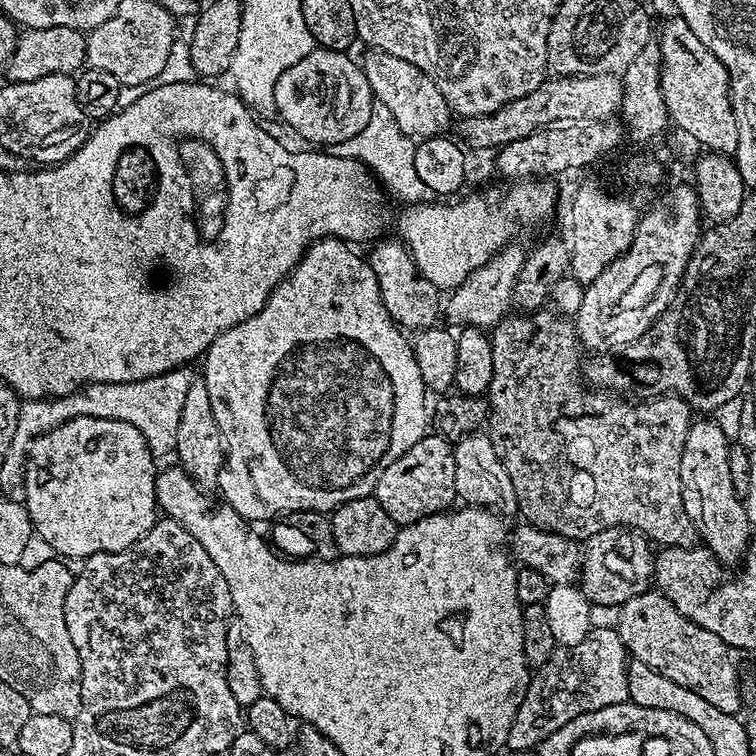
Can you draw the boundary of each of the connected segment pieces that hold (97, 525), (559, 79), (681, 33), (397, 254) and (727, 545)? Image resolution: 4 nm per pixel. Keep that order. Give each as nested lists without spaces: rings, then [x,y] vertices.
[[[83,416],[74,418],[46,434],[37,436],[30,445],[30,455],[24,465],[24,486],[22,489],[22,500],[28,509],[32,519],[32,527],[35,535],[46,539],[50,546],[61,557],[80,556],[87,558],[99,552],[121,552],[129,548],[138,538],[142,538],[154,527],[158,519],[158,503],[156,501],[156,473],[158,471],[157,461],[152,455],[152,451],[146,446],[146,438],[135,426],[130,426],[130,422],[114,422],[109,416]]]
[[[603,72],[597,76],[581,74],[579,76],[557,76],[545,78],[526,98],[518,98],[497,112],[486,116],[465,116],[459,121],[460,136],[469,149],[492,148],[499,150],[510,142],[518,142],[540,128],[583,122],[586,120],[606,120],[613,117],[624,102],[624,82],[619,75]]]
[[[679,14],[659,25],[660,89],[669,121],[676,128],[686,130],[697,145],[709,152],[735,153],[738,146],[738,126],[734,122],[732,95],[728,93],[728,75],[722,62],[702,46],[694,30],[686,26]]]
[[[396,244],[371,245],[372,253],[367,253],[368,265],[374,270],[374,278],[378,278],[378,290],[382,294],[382,306],[392,315],[392,321],[401,329],[415,334],[423,329],[433,327],[440,316],[441,289],[434,286],[420,273],[418,266],[412,263],[412,255],[407,248]]]
[[[711,419],[698,420],[689,427],[686,446],[680,459],[682,502],[686,506],[686,514],[690,514],[690,522],[694,522],[697,537],[702,541],[703,547],[712,551],[721,564],[736,566],[743,561],[744,554],[748,550],[748,541],[753,539],[754,525],[746,518],[743,499],[734,490],[734,482],[730,482],[729,437],[724,436],[720,427]]]

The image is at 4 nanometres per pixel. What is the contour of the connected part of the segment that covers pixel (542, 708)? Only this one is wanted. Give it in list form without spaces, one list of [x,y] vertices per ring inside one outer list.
[[[593,627],[577,645],[557,647],[552,657],[529,679],[524,700],[514,714],[507,751],[530,753],[559,727],[587,711],[628,700],[628,648],[615,627]]]

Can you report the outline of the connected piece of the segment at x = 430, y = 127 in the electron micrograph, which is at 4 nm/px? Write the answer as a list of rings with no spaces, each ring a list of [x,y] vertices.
[[[375,50],[369,51],[367,54],[369,56],[362,60],[362,67],[366,74],[366,82],[370,82],[370,90],[375,103],[386,106],[386,110],[390,110],[390,114],[394,114],[394,122],[398,122],[398,130],[402,130],[402,134],[413,138],[423,138],[438,136],[449,131],[448,123],[454,120],[454,113],[449,108],[442,90],[438,90],[438,86],[425,72],[418,70],[418,66],[414,66],[414,62],[406,62],[406,58],[394,58],[394,54]]]

